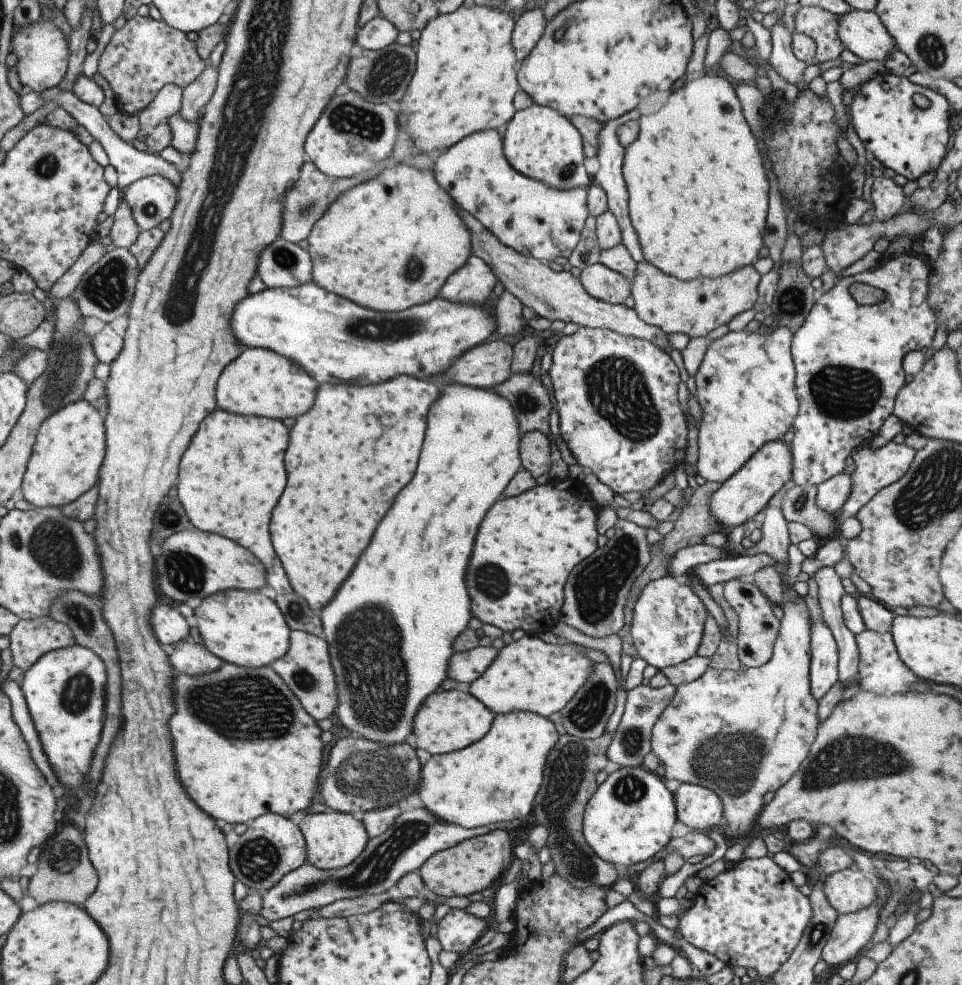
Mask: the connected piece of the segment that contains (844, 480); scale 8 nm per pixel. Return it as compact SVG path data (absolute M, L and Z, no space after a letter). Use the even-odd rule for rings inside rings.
M843 471L816 486L815 505L829 515L842 508L850 492L850 476Z

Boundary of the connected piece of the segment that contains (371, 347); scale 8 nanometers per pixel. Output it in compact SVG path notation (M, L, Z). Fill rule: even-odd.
M312 281L301 283L295 287L265 288L261 290L261 292L257 292L257 294L251 294L251 296L243 298L243 300L235 306L235 312L231 314L229 326L231 326L231 336L235 338L237 344L241 344L241 346L247 344L249 348L274 351L275 354L288 359L290 362L296 363L310 378L313 378L318 385L321 385L323 382L333 382L333 380L337 380L337 382L349 382L355 385L371 385L386 382L388 379L401 374L409 374L409 376L415 376L415 378L426 379L435 373L446 372L455 359L463 352L471 349L474 345L483 343L495 328L492 315L489 316L489 313L481 310L481 307L452 304L434 297L432 300L425 302L425 304L421 304L421 306L413 306L413 308L397 313L383 314L378 311L371 311L370 309L365 310L365 308L357 306L357 304L349 302L349 300L345 298L339 298L339 296L335 294L326 292L323 288L316 286Z

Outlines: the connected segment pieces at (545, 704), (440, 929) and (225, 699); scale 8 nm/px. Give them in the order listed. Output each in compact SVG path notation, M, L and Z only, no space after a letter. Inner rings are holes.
M525 634L519 640L498 650L497 657L490 663L487 670L469 684L468 694L479 700L494 715L532 713L547 718L550 714L561 711L589 675L593 663L580 654L580 648L581 646L563 640L559 640L556 644L545 644L537 635Z
M451 909L439 920L435 937L442 950L463 955L486 931L488 922L466 914L462 909Z
M227 662L215 671L205 675L187 675L179 672L173 672L175 676L171 680L171 702L173 702L173 716L169 718L169 736L171 736L171 750L175 758L175 770L177 778L187 792L187 796L213 820L223 820L227 824L248 824L255 820L261 814L274 813L289 818L291 814L299 811L306 811L307 806L313 803L314 796L317 796L317 780L322 774L321 753L324 744L321 742L319 735L321 730L300 706L297 698L291 693L291 690L281 681L281 678L270 668L269 665L245 669Z

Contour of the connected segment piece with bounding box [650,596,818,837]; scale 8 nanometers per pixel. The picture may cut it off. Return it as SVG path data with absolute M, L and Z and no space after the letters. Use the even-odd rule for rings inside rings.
M795 597L794 599L785 600L781 606L783 610L783 618L780 620L777 638L775 638L772 647L772 656L769 661L759 667L750 667L747 670L718 670L710 669L698 679L691 683L679 684L675 688L675 695L673 699L668 702L667 707L661 712L659 718L652 727L650 733L650 750L652 754L658 759L658 762L663 764L663 774L665 780L677 780L680 783L692 783L705 789L711 790L723 804L723 822L718 829L721 834L727 836L737 836L739 832L745 832L752 828L758 813L764 806L763 798L769 791L777 791L781 786L784 786L799 769L803 760L809 753L811 744L816 736L816 726L818 724L816 710L818 708L817 702L811 697L810 685L808 682L809 666L810 666L810 633L811 633L811 618L810 612L806 608L806 600L803 597Z

